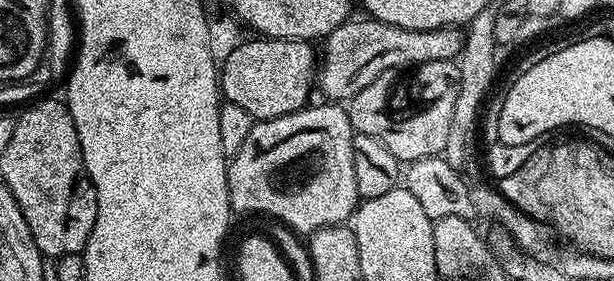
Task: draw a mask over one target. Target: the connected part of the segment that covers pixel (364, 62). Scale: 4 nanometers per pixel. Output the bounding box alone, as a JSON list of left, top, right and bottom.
[318,17,465,100]

